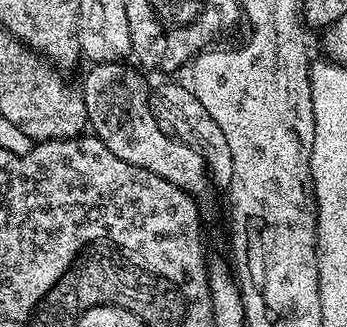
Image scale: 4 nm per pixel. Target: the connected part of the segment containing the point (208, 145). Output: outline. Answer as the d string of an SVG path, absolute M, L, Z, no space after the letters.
M160 84L150 92L152 105L152 117L156 124L171 140L182 142L190 146L204 160L208 167L208 174L213 185L220 190L227 190L234 178L234 154L230 154L230 145L226 142L226 134L214 118L210 118L210 110L198 102L198 98L192 93L191 87L180 84Z

